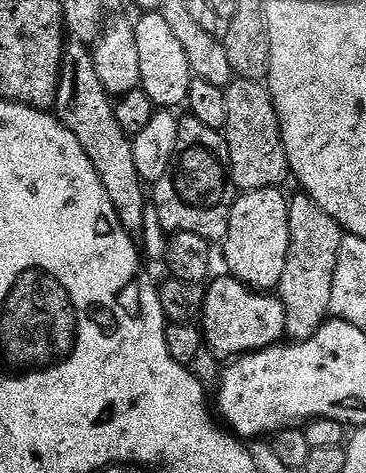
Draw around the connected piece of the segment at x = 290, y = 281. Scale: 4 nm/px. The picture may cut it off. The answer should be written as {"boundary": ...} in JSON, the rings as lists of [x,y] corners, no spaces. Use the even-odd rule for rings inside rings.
{"boundary":[[[307,195],[291,196],[289,202],[290,250],[277,292],[280,294],[284,317],[290,320],[291,327],[300,333],[298,335],[306,335],[312,329],[310,321],[317,317],[325,318],[330,313],[330,307],[332,309],[336,255],[339,254],[339,238],[344,230],[324,207],[316,203],[316,199]]]}

